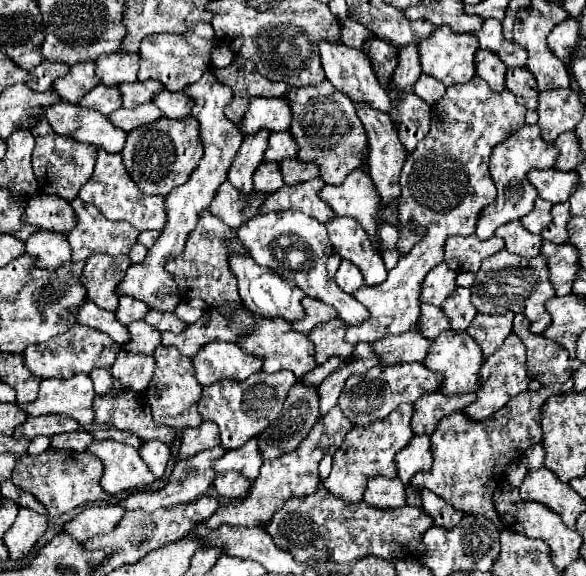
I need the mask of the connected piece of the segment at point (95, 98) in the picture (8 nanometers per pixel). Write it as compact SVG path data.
M97 85L95 89L91 89L81 101L79 101L81 107L87 107L87 109L95 109L103 115L109 115L113 113L115 109L119 109L123 105L121 101L121 93L119 93L119 87L107 87L107 85Z

